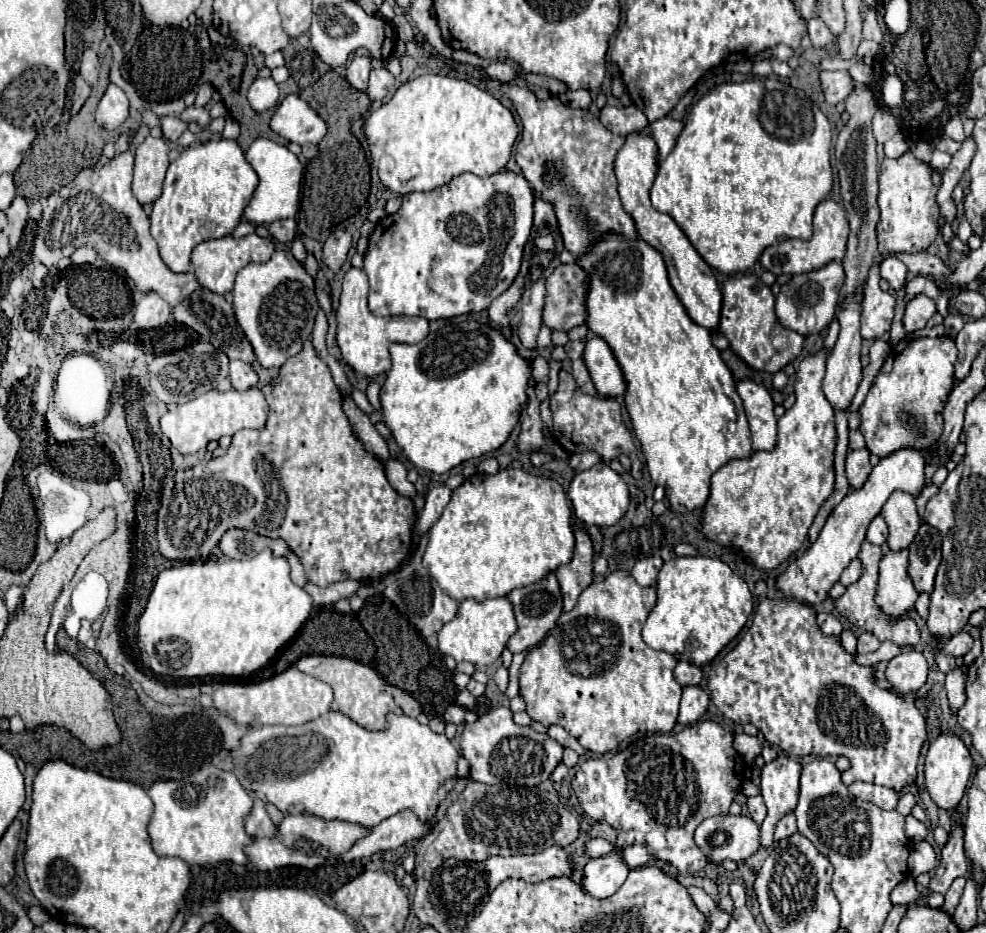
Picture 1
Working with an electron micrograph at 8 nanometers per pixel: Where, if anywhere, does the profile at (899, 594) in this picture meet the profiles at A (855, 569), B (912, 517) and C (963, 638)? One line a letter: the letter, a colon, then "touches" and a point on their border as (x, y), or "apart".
A: apart
B: touches (899, 549)
C: apart

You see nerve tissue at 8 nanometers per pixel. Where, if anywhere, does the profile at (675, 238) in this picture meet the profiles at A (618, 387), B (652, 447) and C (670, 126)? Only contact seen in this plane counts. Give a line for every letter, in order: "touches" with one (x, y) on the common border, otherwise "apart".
A: apart
B: touches (672, 286)
C: touches (656, 147)

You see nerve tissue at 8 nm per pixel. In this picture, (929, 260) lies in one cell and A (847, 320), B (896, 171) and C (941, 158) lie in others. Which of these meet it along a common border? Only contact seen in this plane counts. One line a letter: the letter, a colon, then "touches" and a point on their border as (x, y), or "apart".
A: apart
B: touches (910, 252)
C: apart

